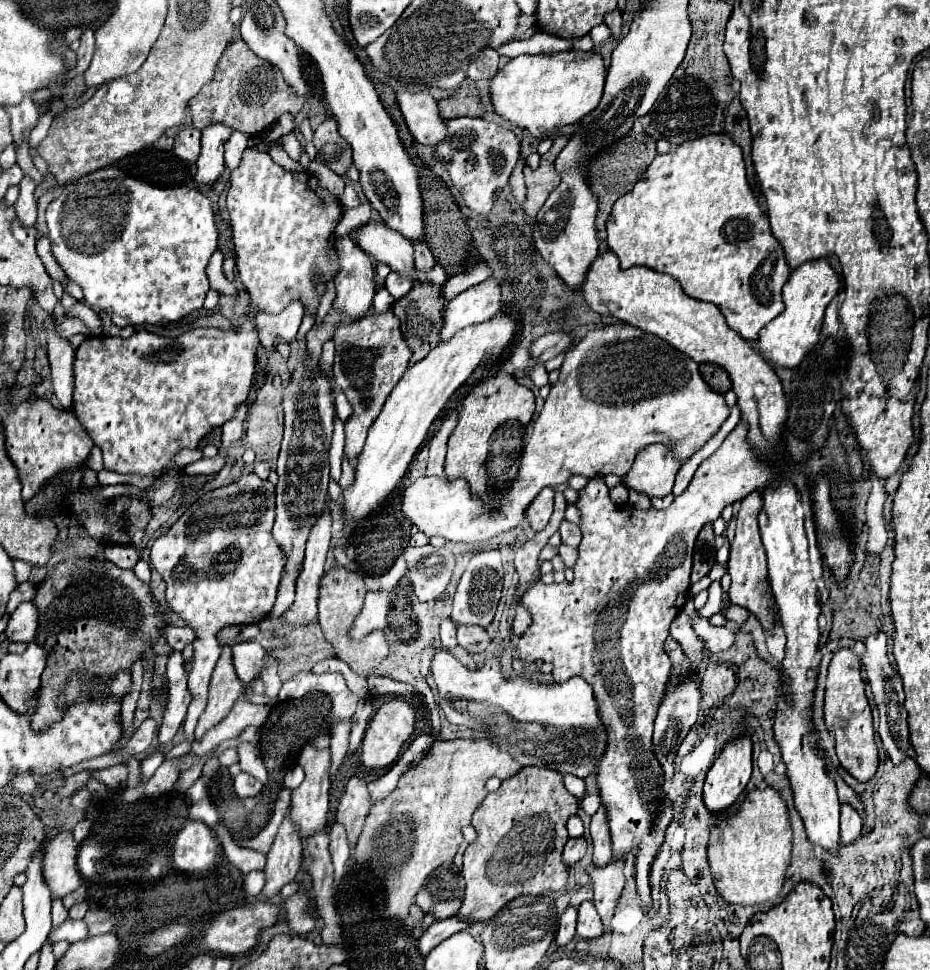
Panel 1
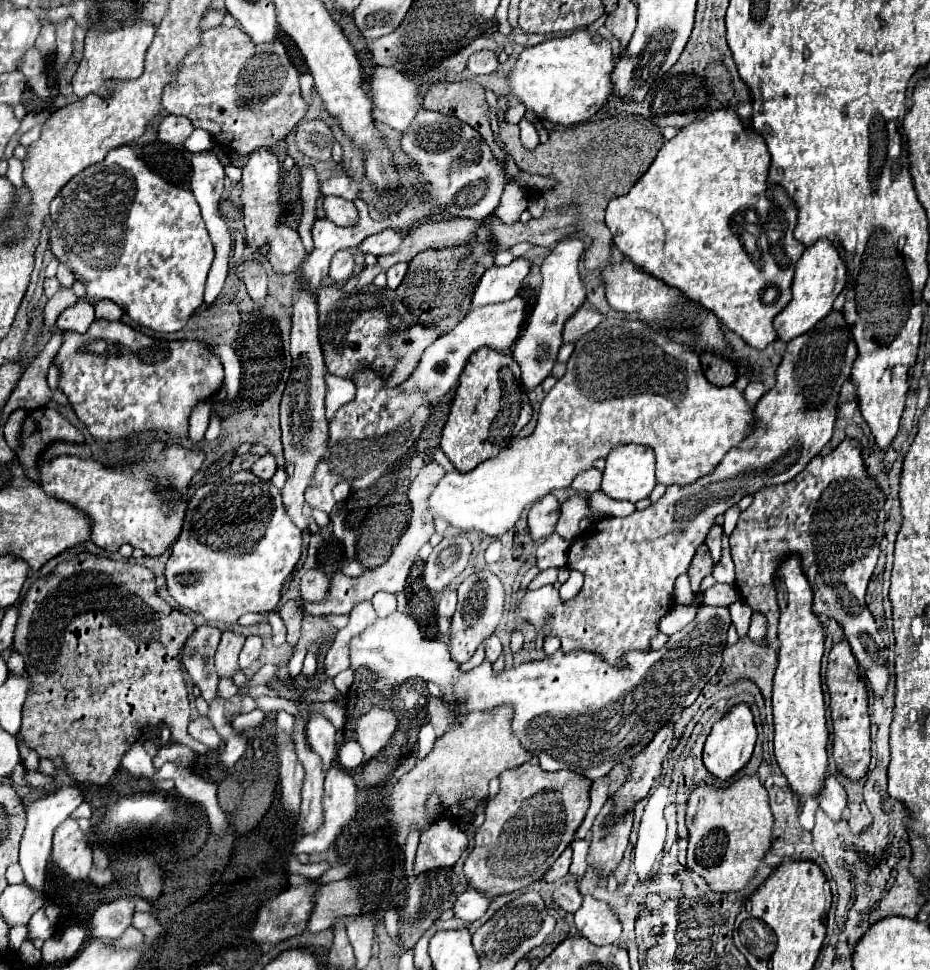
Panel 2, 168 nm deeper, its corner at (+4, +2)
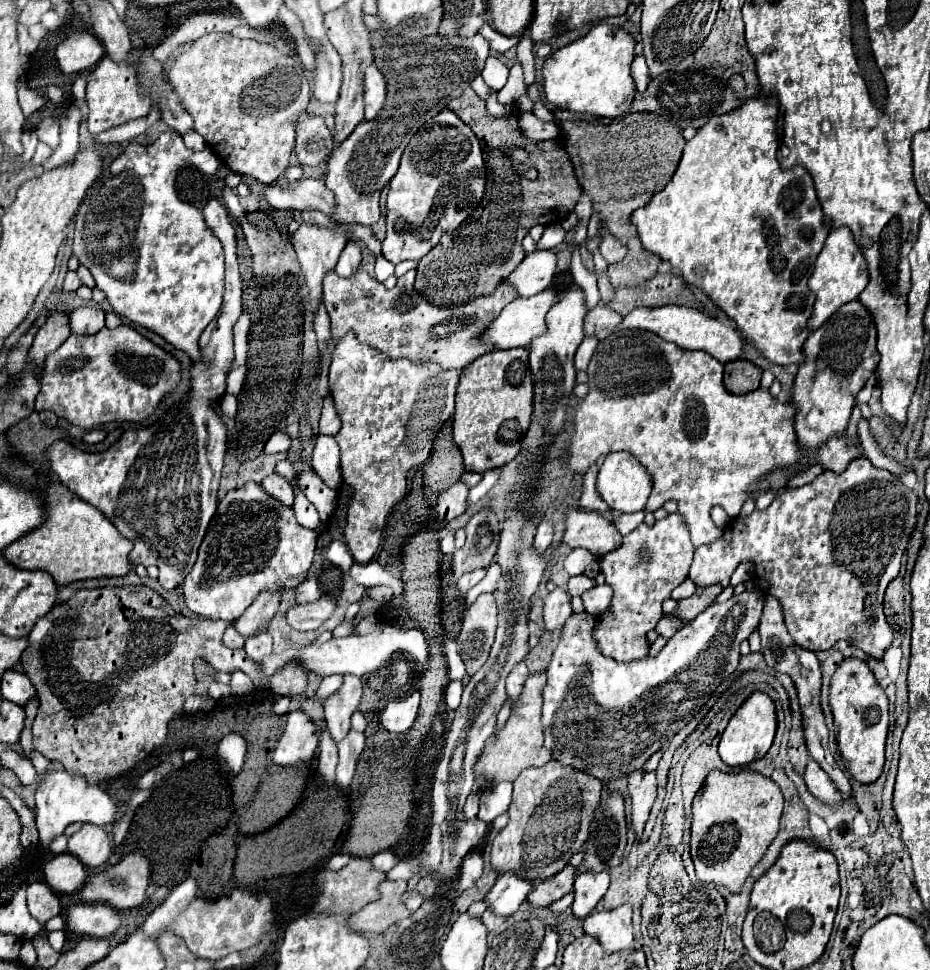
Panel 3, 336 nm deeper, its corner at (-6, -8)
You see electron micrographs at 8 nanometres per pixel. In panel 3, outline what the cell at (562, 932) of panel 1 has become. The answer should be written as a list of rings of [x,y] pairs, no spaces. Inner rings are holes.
[[[586,872],[580,874],[574,882],[576,888],[576,900],[572,904],[572,912],[578,918],[586,918],[594,906],[600,902],[600,898],[606,894],[610,884],[608,872]]]

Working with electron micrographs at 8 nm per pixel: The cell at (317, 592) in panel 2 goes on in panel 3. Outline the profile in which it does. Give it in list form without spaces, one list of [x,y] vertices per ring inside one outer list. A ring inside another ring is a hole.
[[[306,578],[296,586],[296,602],[306,604],[306,602],[314,602],[318,598],[322,598],[322,592],[320,592],[318,582],[314,584],[312,578]]]

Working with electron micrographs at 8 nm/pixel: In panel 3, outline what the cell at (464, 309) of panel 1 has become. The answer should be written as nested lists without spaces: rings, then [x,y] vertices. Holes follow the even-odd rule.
[[[536,250],[506,280],[516,286],[518,296],[534,296],[548,288],[556,274],[556,254],[552,250]]]

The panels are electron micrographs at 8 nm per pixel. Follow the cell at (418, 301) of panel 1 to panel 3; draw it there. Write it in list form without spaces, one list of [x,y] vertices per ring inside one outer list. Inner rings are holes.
[[[466,88],[462,96],[448,104],[448,108],[452,108],[480,140],[486,162],[486,190],[480,206],[468,220],[464,220],[460,228],[442,234],[440,242],[418,264],[414,288],[436,306],[464,304],[492,292],[496,284],[504,276],[510,276],[524,260],[526,252],[522,248],[522,238],[528,230],[542,222],[564,220],[582,194],[562,142],[558,138],[542,142],[528,140],[518,126],[518,108],[514,104],[506,108],[502,116],[492,116],[486,112],[486,102],[472,88]],[[514,144],[524,146],[526,152],[530,152],[530,166],[538,166],[536,180],[526,180],[522,172],[528,164],[518,164],[510,152],[504,150]]]

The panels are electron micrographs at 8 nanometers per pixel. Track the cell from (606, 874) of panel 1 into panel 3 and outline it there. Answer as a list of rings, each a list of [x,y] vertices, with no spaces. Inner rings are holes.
[[[642,768],[628,774],[628,792],[632,798],[632,826],[640,836],[656,798],[656,774]]]

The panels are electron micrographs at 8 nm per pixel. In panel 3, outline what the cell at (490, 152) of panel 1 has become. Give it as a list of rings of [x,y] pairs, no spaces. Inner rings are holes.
[[[442,110],[424,124],[402,152],[400,168],[390,180],[386,240],[382,254],[398,264],[402,260],[420,260],[434,248],[444,232],[458,228],[484,194],[486,168],[478,138],[452,110]]]

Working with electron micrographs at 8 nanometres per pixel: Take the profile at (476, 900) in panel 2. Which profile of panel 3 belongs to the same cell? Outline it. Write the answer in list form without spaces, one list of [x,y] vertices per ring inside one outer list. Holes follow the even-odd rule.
[[[504,872],[484,900],[488,900],[488,908],[496,914],[510,916],[526,900],[532,886],[534,884],[530,880],[518,876],[516,872]]]

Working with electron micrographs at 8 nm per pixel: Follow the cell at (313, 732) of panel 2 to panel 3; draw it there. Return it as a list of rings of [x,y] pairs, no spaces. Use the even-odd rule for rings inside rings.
[[[346,674],[340,690],[324,704],[324,718],[334,740],[342,740],[350,730],[350,716],[358,710],[362,700],[363,683],[360,678]]]

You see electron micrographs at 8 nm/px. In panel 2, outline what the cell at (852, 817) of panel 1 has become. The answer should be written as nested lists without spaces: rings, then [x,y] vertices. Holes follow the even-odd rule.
[[[826,778],[826,790],[822,790],[822,798],[818,798],[820,808],[834,820],[842,820],[844,808],[848,806],[848,798],[846,798],[846,790],[842,788],[842,784],[838,784],[836,778]]]

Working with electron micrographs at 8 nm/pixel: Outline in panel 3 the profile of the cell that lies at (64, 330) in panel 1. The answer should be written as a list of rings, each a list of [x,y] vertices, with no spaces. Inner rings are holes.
[[[80,306],[70,314],[70,328],[74,334],[96,334],[104,328],[106,312],[98,306]]]

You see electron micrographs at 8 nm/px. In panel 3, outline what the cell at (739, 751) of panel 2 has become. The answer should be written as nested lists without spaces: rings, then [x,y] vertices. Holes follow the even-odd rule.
[[[752,692],[744,704],[736,710],[736,714],[730,718],[722,740],[720,740],[720,756],[728,766],[744,766],[754,760],[760,760],[772,746],[774,736],[778,728],[778,718],[776,718],[776,704],[766,692]]]

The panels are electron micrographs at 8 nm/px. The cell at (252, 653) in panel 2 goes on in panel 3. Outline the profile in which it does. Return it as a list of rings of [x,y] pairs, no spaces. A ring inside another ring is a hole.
[[[260,632],[260,636],[250,636],[246,638],[244,650],[256,662],[260,660],[260,656],[272,654],[272,636],[268,632]]]

